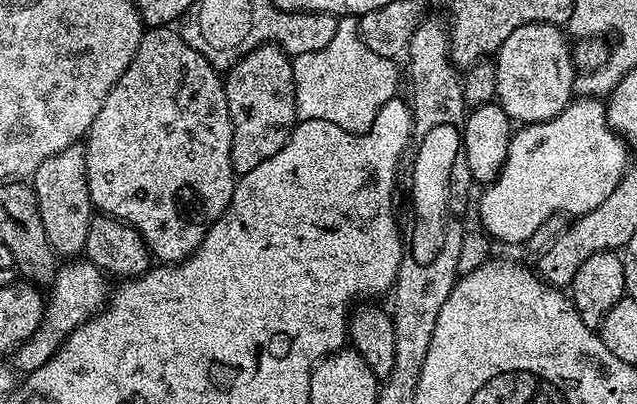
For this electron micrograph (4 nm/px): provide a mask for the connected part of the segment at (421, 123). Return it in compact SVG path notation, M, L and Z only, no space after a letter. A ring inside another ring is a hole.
M423 17L416 32L410 37L408 59L410 58L410 98L408 105L414 120L414 134L421 136L440 124L461 127L466 121L468 107L462 91L463 75L454 65L450 53L450 32L445 21Z

